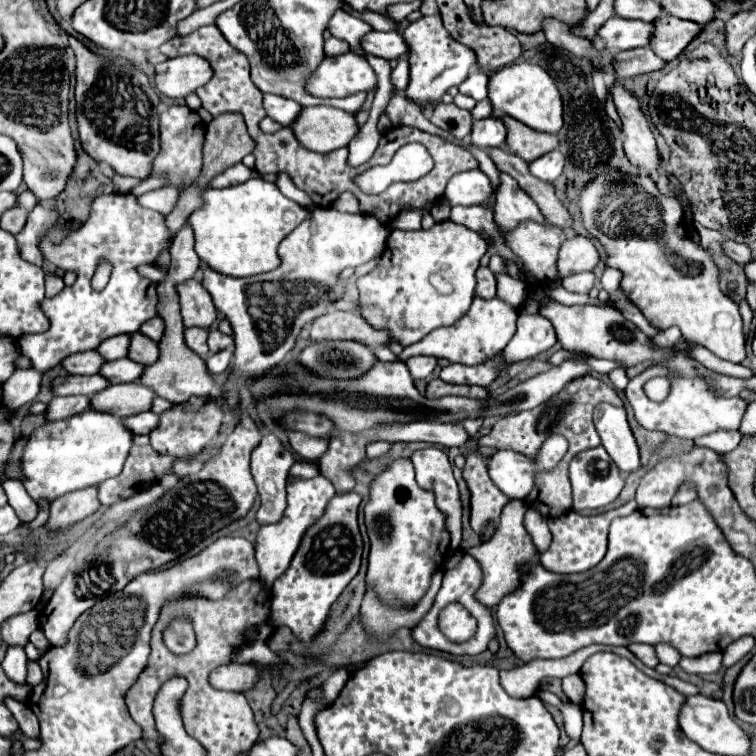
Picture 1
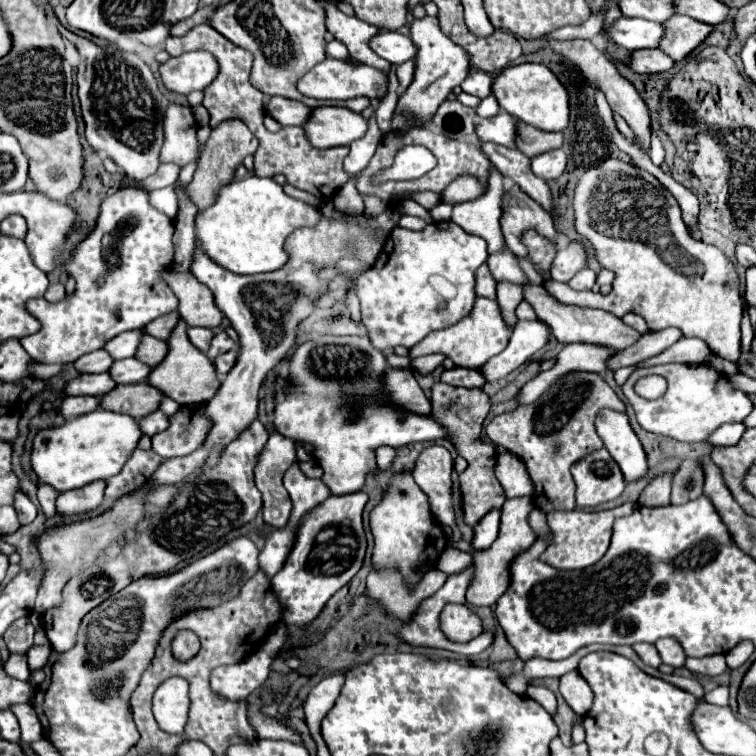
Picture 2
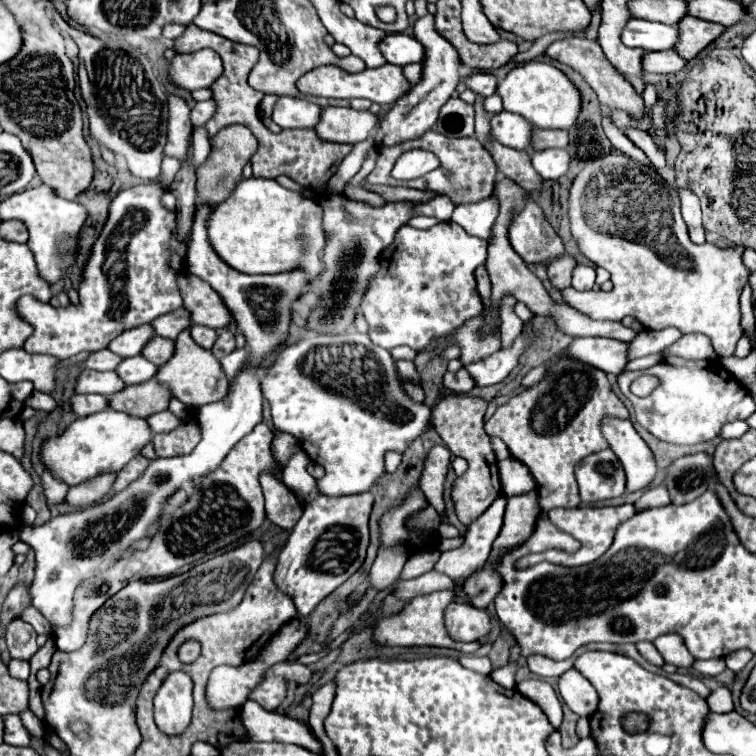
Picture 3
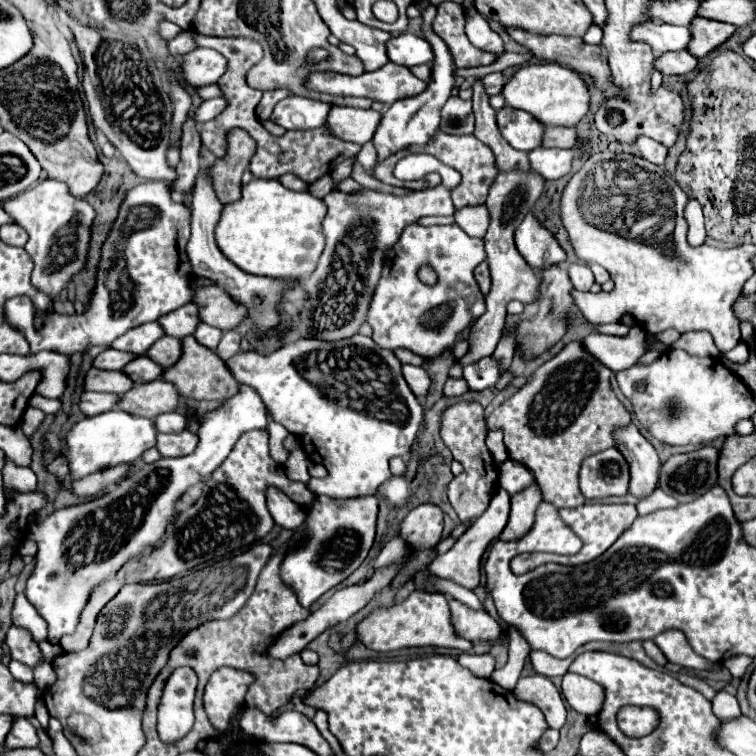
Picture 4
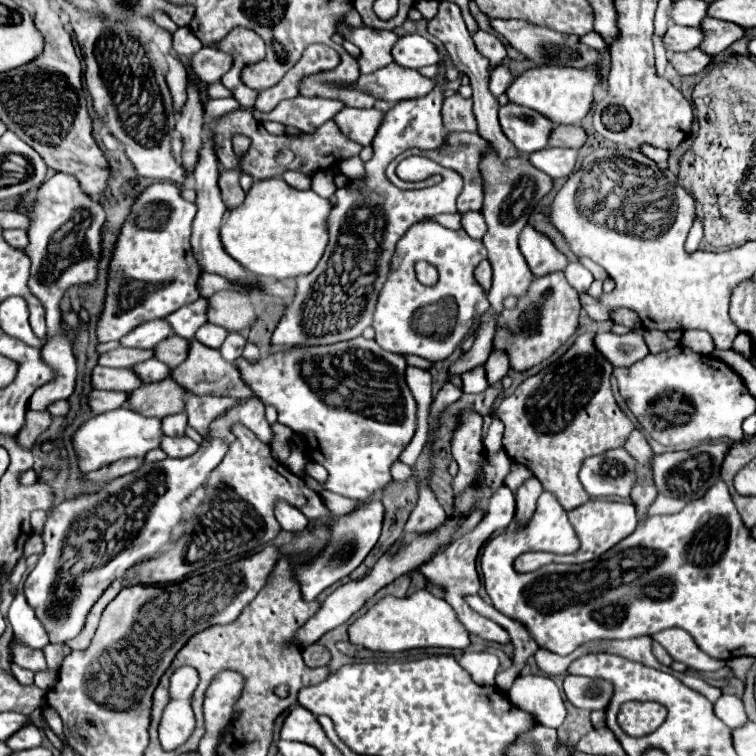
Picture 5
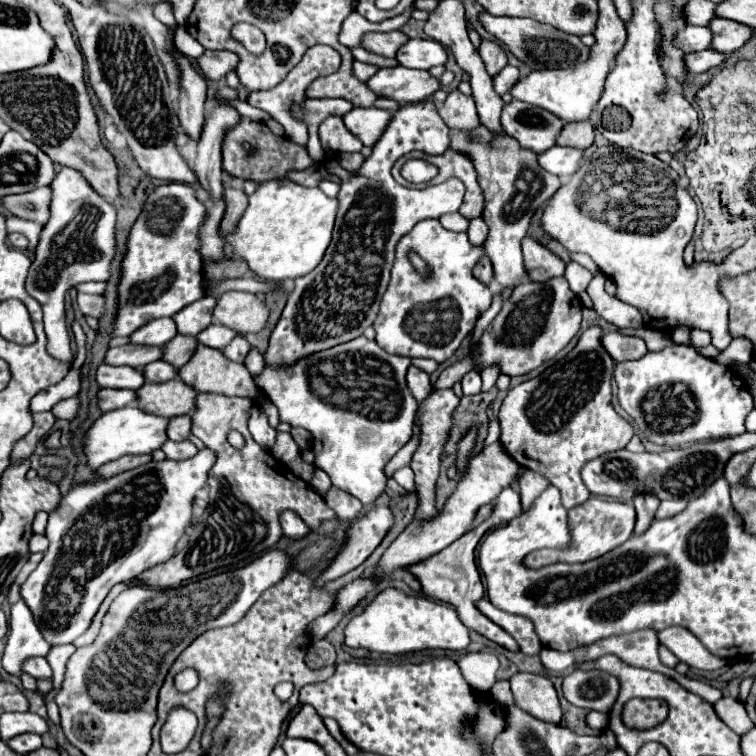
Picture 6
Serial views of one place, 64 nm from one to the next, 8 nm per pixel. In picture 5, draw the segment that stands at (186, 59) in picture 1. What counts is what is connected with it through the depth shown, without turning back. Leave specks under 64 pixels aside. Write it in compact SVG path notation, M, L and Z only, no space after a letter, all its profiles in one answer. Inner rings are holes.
M204 46L190 58L190 66L192 66L192 76L198 82L210 84L210 82L218 82L230 70L232 56Z

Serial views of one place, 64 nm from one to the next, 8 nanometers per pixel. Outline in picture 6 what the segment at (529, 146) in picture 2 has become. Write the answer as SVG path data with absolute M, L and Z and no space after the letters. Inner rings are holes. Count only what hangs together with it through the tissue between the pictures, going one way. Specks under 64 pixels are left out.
M572 122L564 124L560 136L556 138L558 146L572 146L572 148L588 148L594 142L594 128L590 122Z

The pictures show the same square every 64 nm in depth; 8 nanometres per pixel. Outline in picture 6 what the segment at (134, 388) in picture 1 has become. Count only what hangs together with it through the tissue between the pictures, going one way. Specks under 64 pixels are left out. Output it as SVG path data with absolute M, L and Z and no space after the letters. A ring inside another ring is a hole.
M180 378L160 384L146 382L142 388L136 390L136 394L138 408L148 414L172 418L180 414L190 414L194 410L196 392L184 382L180 382Z

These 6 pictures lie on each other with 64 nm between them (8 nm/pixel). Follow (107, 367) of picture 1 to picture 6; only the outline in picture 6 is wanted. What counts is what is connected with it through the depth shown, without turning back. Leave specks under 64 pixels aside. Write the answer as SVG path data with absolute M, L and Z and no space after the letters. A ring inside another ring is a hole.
M156 360L152 364L146 364L142 368L142 374L146 382L166 382L166 380L176 378L176 368L164 360Z

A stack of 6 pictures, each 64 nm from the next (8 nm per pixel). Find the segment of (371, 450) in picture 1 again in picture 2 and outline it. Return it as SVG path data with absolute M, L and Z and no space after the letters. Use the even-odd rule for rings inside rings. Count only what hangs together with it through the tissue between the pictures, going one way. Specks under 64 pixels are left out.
M380 446L380 448L374 450L374 454L376 454L376 462L378 462L380 468L390 468L390 462L394 458L394 448Z

